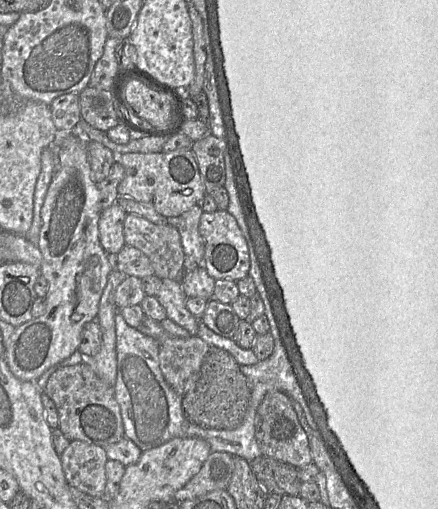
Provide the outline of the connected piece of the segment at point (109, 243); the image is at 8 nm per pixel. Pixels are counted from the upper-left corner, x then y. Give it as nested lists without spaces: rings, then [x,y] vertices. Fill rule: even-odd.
[[[117,203],[101,211],[98,235],[100,244],[108,255],[116,255],[125,245],[123,224],[127,214]]]

